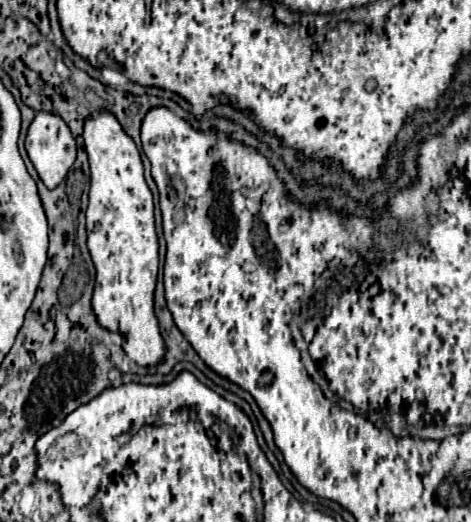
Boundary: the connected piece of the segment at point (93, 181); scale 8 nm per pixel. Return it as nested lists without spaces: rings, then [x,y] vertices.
[[[98,113],[84,125],[84,145],[90,159],[90,201],[86,209],[88,251],[96,267],[96,287],[92,307],[100,321],[110,331],[120,331],[126,355],[138,365],[156,365],[166,349],[154,315],[154,287],[158,277],[158,237],[154,229],[152,193],[144,181],[144,167],[134,141],[124,133],[112,113]]]

